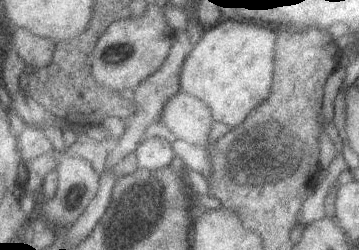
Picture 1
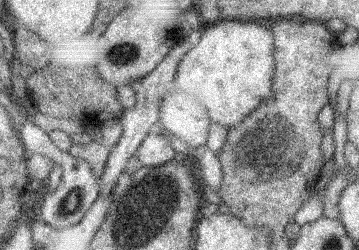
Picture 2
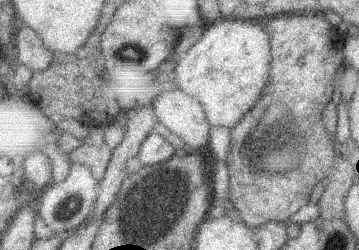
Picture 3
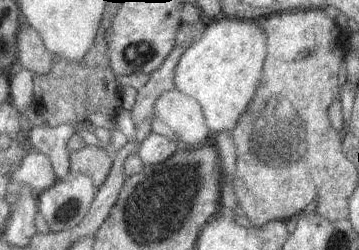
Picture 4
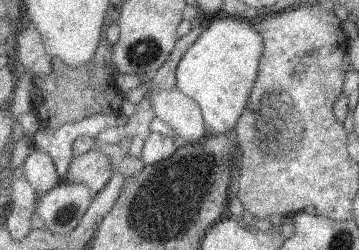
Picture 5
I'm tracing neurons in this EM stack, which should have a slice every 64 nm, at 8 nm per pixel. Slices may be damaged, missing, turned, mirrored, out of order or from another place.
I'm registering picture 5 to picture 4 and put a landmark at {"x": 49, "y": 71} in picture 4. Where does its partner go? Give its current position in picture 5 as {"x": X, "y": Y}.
{"x": 49, "y": 71}

